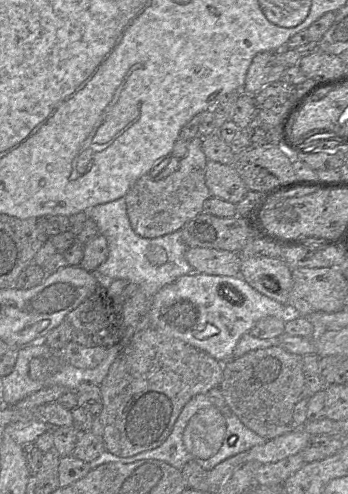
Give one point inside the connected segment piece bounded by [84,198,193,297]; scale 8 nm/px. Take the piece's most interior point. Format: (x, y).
(151, 263)

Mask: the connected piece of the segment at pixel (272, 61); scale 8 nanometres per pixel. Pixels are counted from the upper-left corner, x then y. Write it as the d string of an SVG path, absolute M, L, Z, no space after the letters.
M263 51L256 54L248 68L243 92L256 94L267 84L280 80L286 68L279 61L277 52Z

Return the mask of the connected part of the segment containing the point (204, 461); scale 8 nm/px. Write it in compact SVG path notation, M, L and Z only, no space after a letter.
M215 387L204 394L193 397L183 408L169 437L157 448L138 453L131 457L116 456L103 451L96 459L89 462L90 468L117 462L129 464L142 459L156 459L183 470L190 462L196 462L203 469L210 471L221 462L265 444L268 440L247 428L227 404L220 387Z

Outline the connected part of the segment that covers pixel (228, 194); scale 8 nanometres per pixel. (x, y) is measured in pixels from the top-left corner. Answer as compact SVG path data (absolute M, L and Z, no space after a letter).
M208 160L205 170L205 183L211 197L237 204L248 192L248 188L233 165L224 165Z

